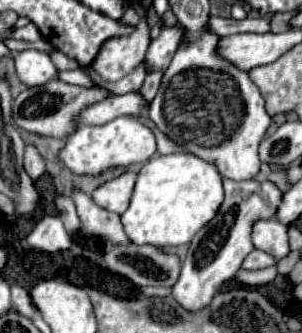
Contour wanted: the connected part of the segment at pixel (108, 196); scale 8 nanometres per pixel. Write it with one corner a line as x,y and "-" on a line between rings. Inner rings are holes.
125,172
117,178
113,178
111,182
105,182
103,186
99,186
91,198
95,204
99,204
101,208
115,212
115,214
123,214
129,206
131,194
133,194
133,186
135,186
135,172

